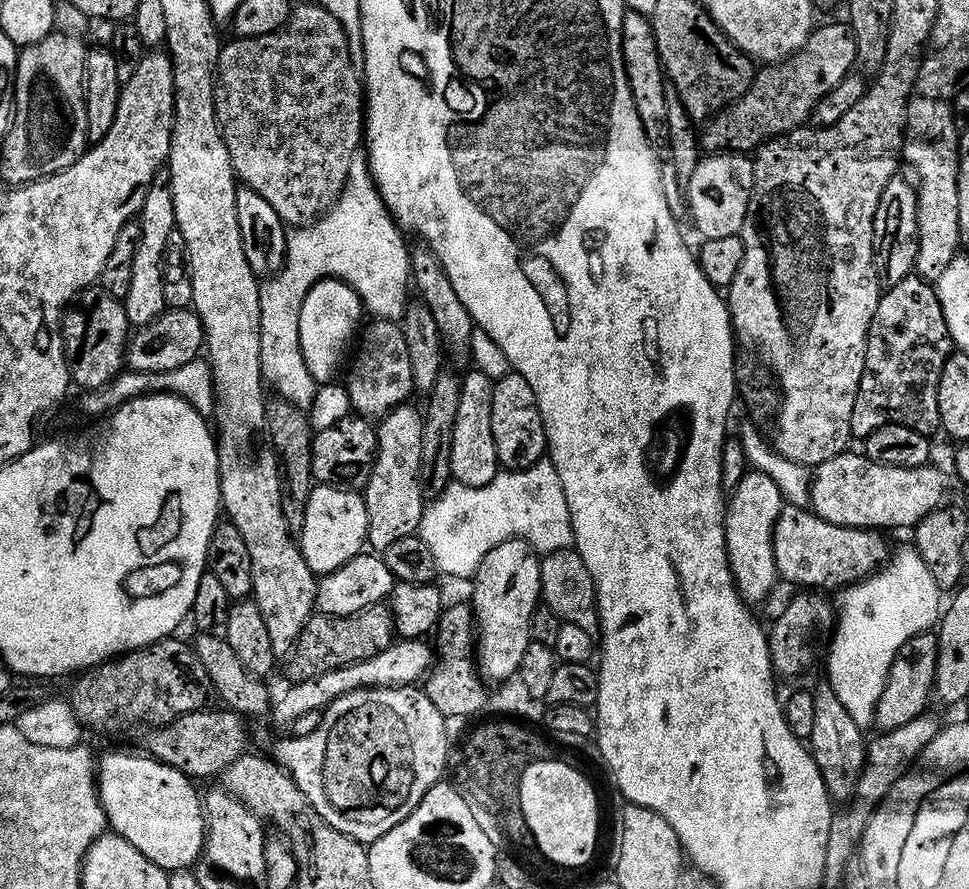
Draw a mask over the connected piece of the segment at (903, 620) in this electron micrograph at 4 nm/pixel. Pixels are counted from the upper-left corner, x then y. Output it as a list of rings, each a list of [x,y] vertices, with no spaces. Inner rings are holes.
[[[915,551],[904,552],[891,561],[892,572],[881,571],[857,584],[851,584],[840,593],[840,620],[836,628],[832,650],[828,658],[829,687],[836,694],[851,718],[861,729],[871,727],[875,721],[879,695],[885,692],[892,663],[896,656],[913,638],[937,627],[942,616],[940,588],[937,577],[929,574],[930,569]]]

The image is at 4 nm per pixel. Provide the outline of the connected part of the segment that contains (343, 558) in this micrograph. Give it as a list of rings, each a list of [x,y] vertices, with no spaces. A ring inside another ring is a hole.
[[[316,486],[308,499],[304,512],[304,529],[298,532],[300,553],[306,558],[306,566],[317,578],[323,578],[342,570],[355,556],[365,551],[369,534],[369,509],[365,501],[355,496],[355,491],[339,492],[335,486]]]

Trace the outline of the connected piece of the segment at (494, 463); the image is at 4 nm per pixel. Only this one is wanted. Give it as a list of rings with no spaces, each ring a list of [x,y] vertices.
[[[472,370],[465,380],[458,384],[456,397],[456,417],[452,423],[452,441],[448,457],[450,458],[450,476],[455,483],[466,487],[482,488],[494,481],[500,468],[498,450],[494,446],[492,429],[492,393],[494,380],[487,372]]]

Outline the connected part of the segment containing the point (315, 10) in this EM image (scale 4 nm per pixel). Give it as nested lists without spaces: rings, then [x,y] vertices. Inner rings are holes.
[[[304,2],[300,5],[297,3],[293,7],[288,23],[277,32],[268,33],[265,36],[245,36],[234,40],[233,44],[225,46],[224,53],[222,51],[219,53],[218,63],[214,69],[216,117],[220,123],[220,132],[226,142],[226,150],[230,150],[232,168],[247,187],[261,195],[273,207],[285,225],[315,225],[312,223],[327,208],[335,209],[338,201],[345,195],[346,185],[353,175],[351,174],[352,163],[356,160],[356,151],[359,148],[361,151],[362,141],[365,139],[365,83],[361,65],[357,57],[356,60],[352,57],[353,41],[349,40],[342,22],[338,22],[334,14],[330,14],[322,6],[314,6],[311,2]]]

